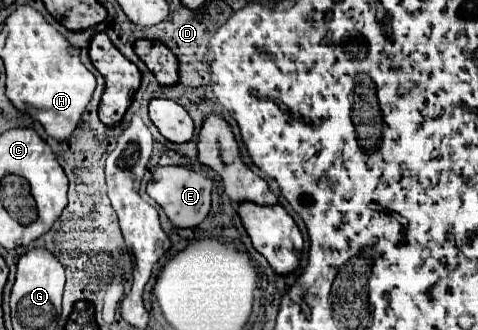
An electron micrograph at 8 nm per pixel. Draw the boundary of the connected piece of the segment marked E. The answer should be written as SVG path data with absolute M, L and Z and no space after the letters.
M159 166L147 184L147 194L165 210L167 218L179 228L199 226L211 208L211 188L213 182L185 166Z

